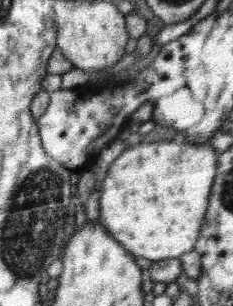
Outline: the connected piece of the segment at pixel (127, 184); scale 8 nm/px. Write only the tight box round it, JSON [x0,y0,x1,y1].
[99,143,217,262]

